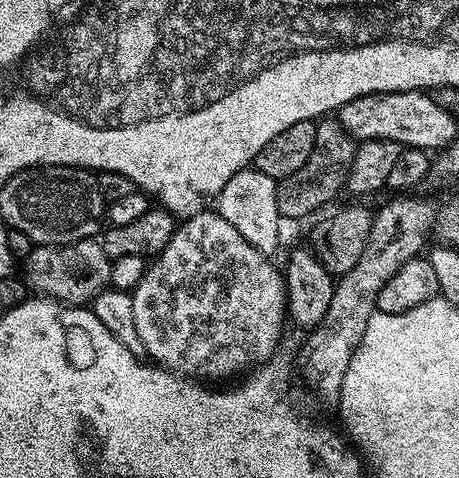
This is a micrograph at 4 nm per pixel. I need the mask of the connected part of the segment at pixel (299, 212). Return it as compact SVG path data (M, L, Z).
M325 116L317 122L315 132L315 148L311 156L307 156L307 164L299 168L299 172L291 172L291 176L280 179L277 183L277 211L282 219L305 218L325 206L340 190L346 189L351 160L355 160L358 143L344 130L336 117Z

